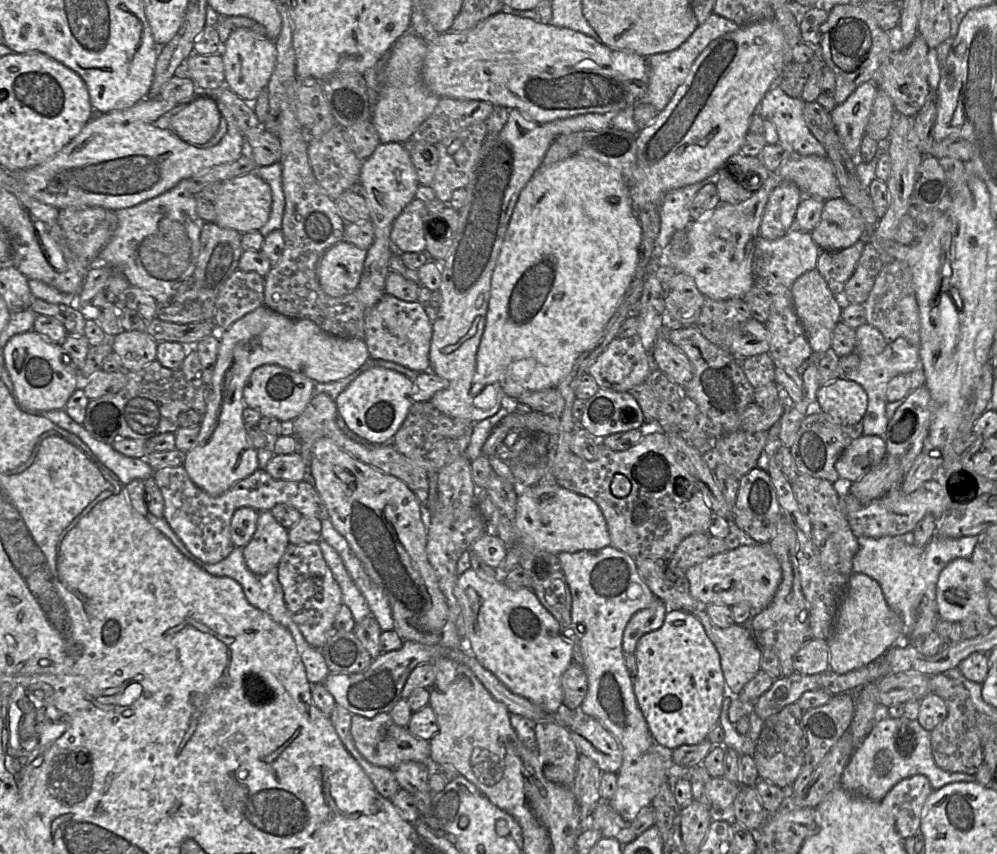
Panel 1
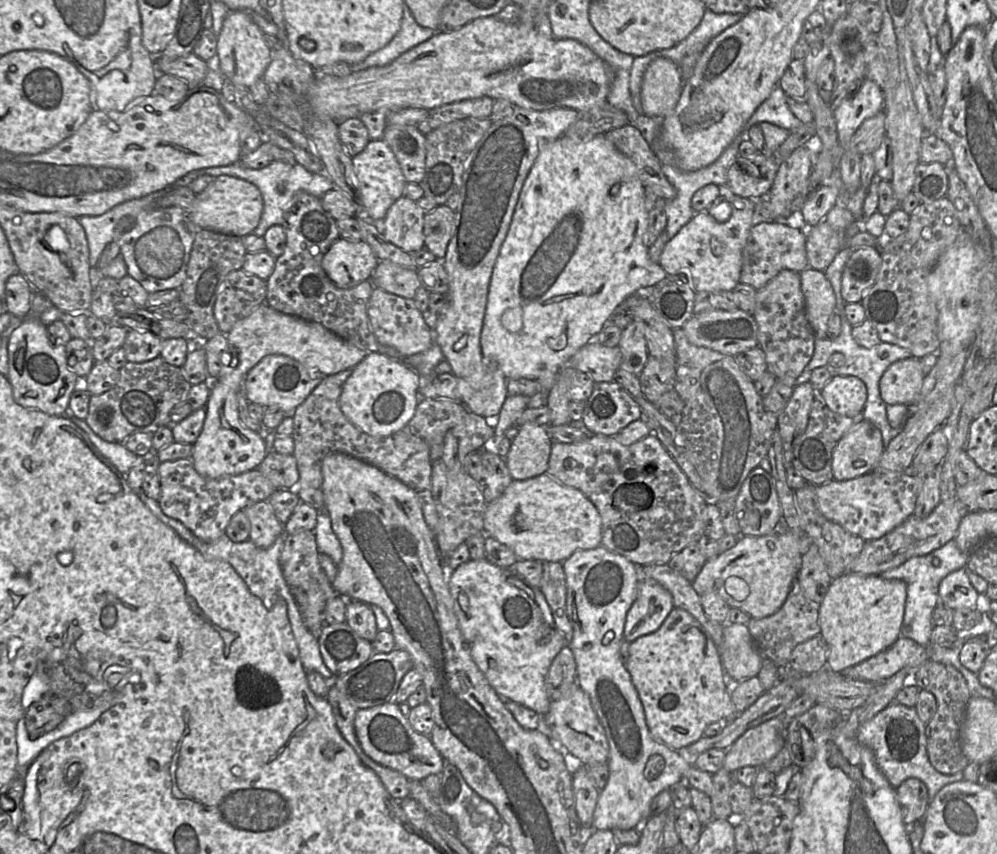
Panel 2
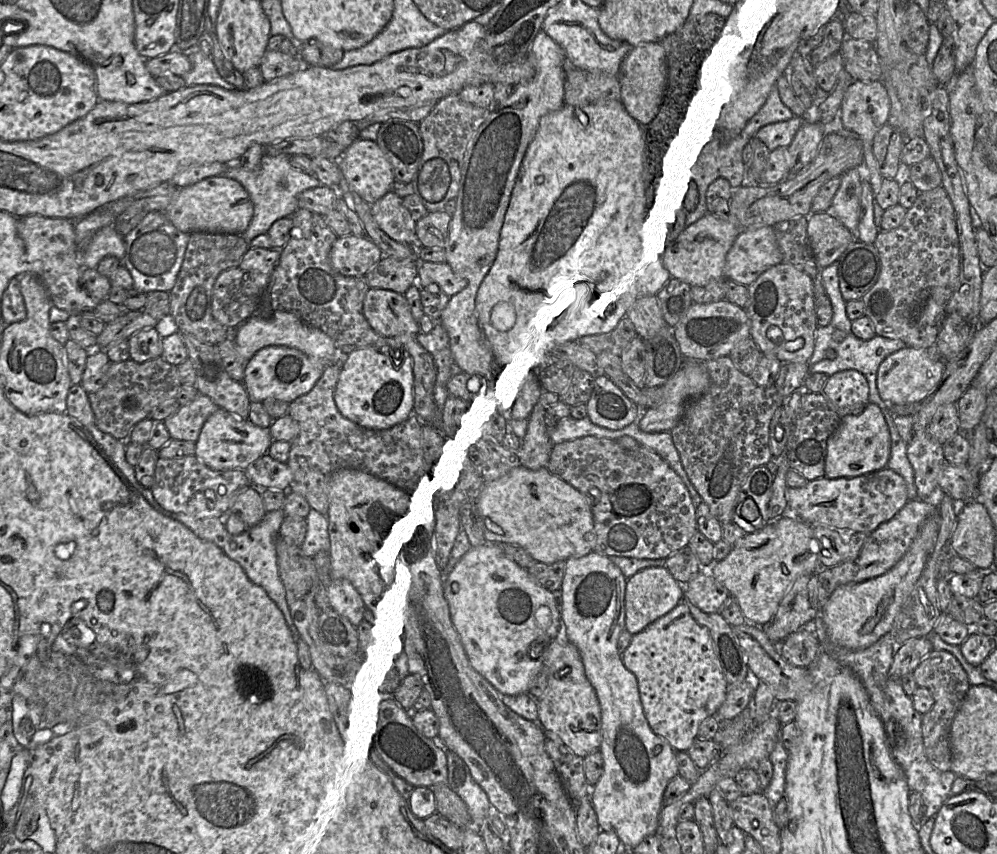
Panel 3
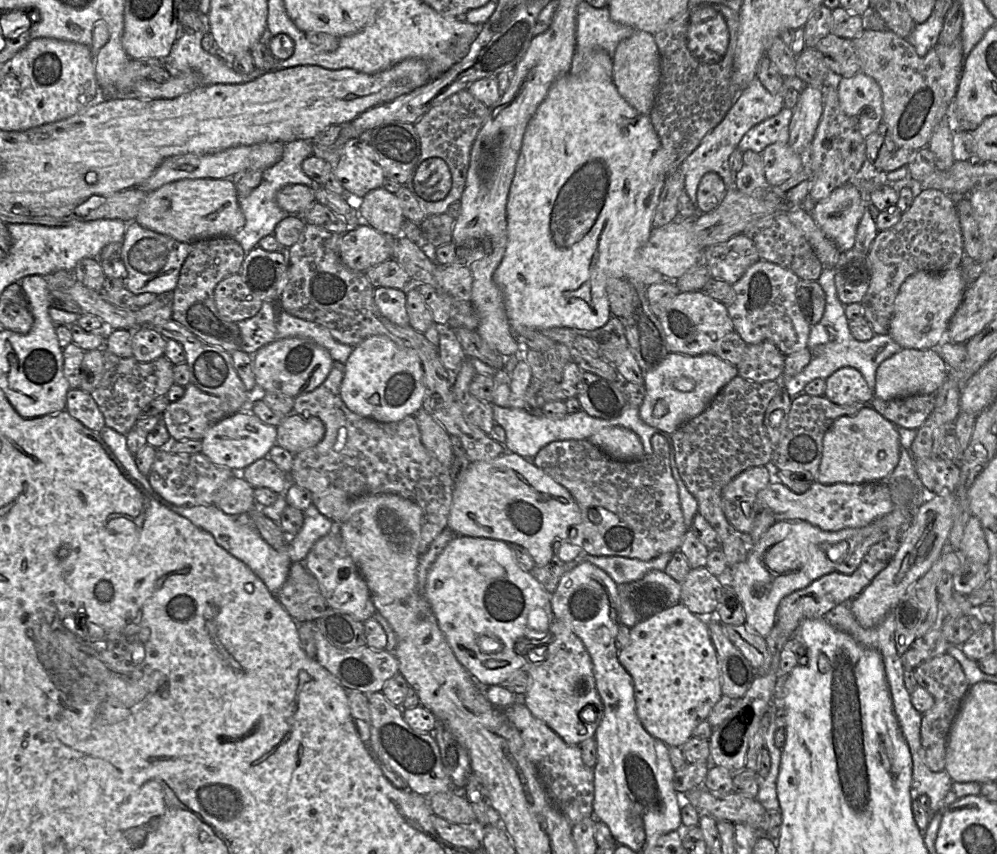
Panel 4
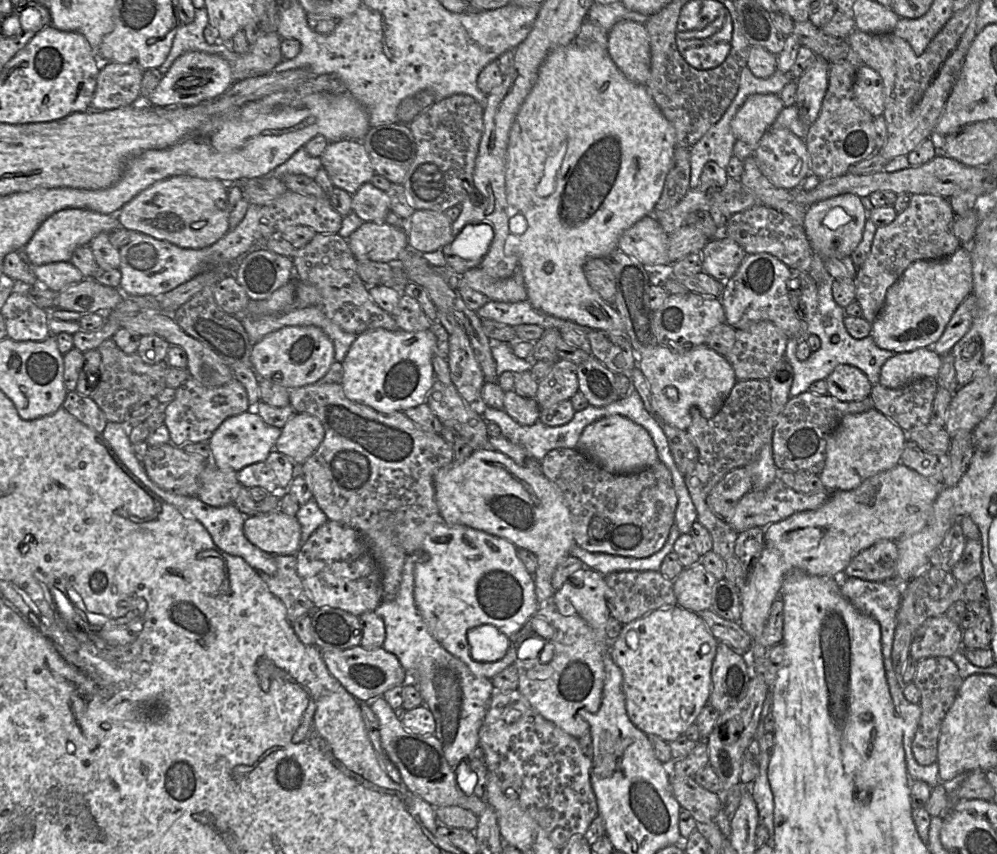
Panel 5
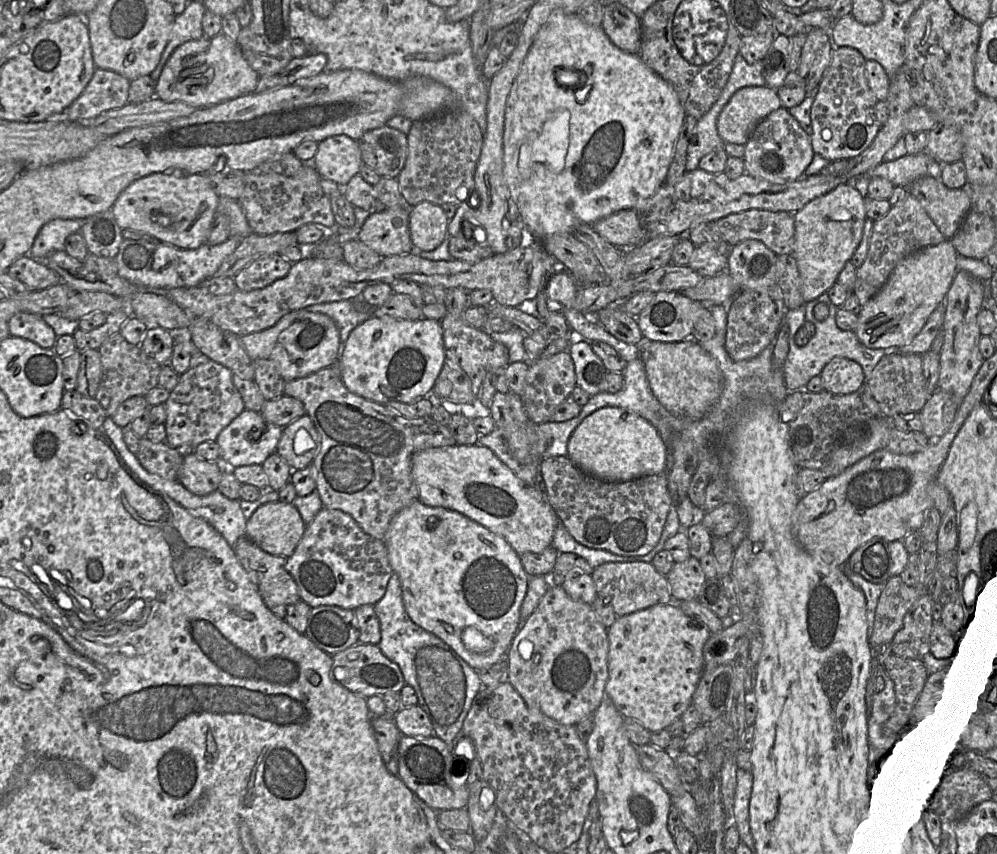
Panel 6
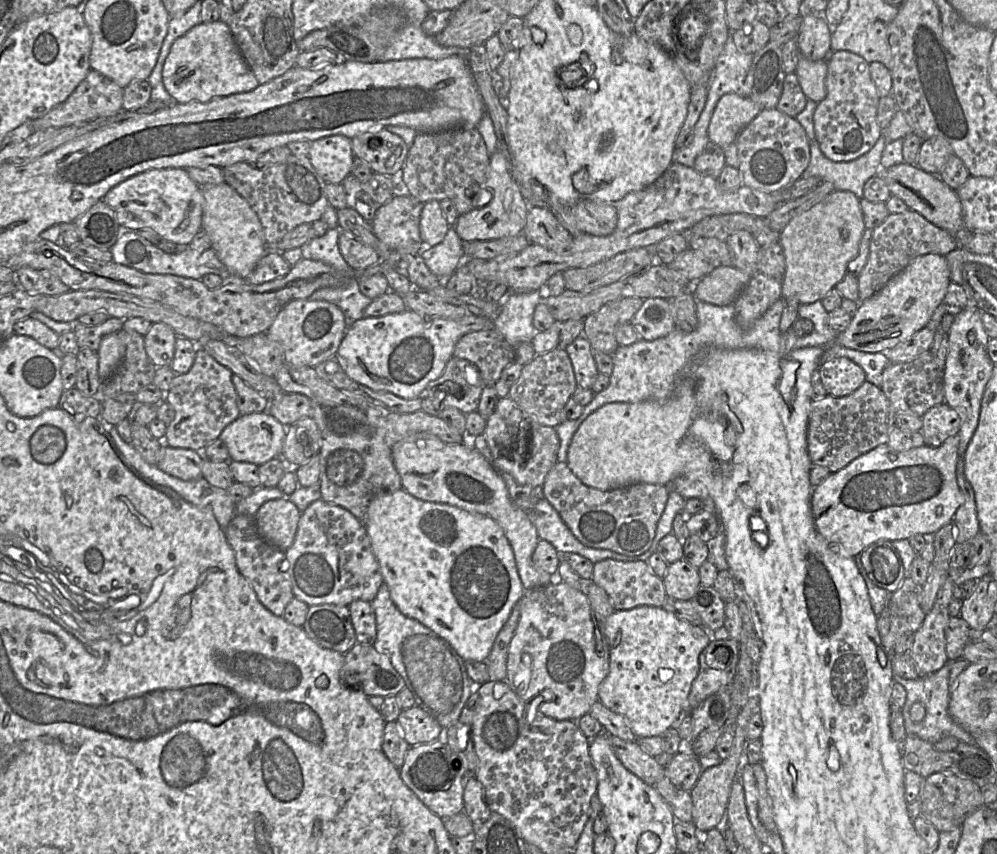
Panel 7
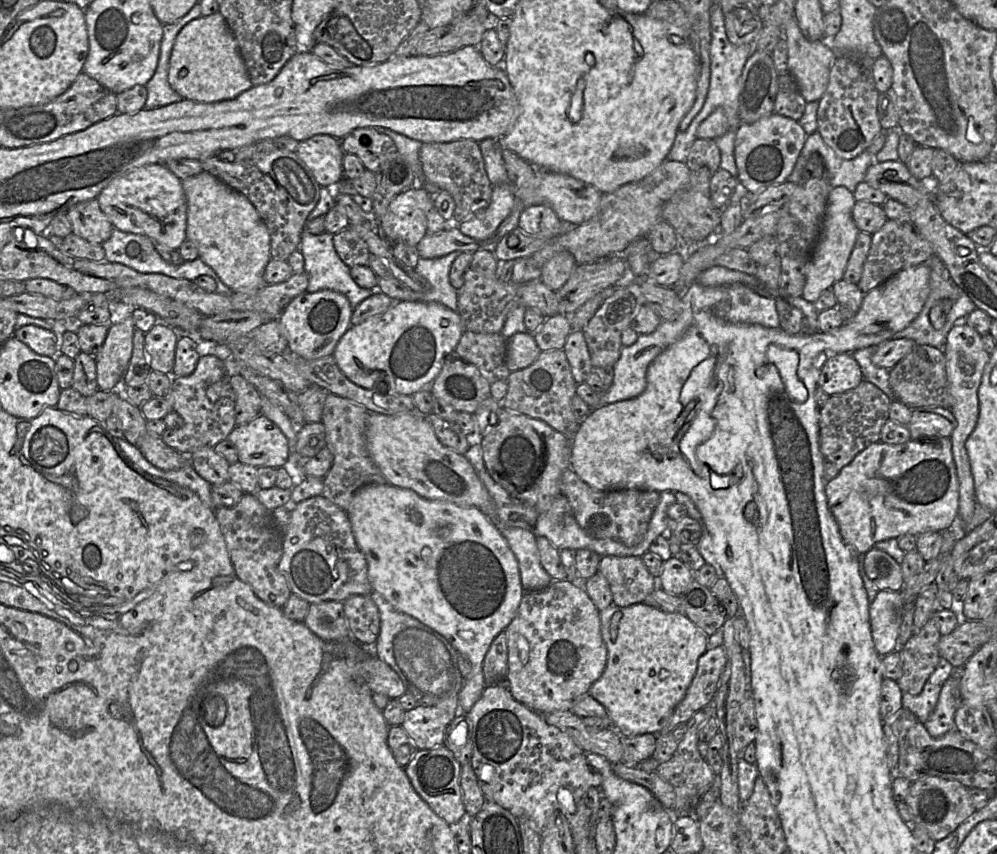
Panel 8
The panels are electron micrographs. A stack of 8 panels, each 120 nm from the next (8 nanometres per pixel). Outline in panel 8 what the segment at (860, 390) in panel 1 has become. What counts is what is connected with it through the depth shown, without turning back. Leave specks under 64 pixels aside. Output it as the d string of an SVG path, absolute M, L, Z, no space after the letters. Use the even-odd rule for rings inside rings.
M839 353L827 358L818 379L818 386L829 396L843 394L856 388L864 379L851 353Z

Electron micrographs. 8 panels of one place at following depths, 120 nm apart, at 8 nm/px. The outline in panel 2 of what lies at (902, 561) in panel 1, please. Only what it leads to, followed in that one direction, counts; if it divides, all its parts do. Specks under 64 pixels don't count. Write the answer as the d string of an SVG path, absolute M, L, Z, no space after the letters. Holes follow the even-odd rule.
M951 540L927 555L912 557L902 565L880 574L883 579L898 579L907 585L905 613L900 637L911 639L921 646L930 644L930 636L934 627L933 613L936 606L940 604L939 584L951 572L966 567L968 560L969 554L961 551L955 540Z

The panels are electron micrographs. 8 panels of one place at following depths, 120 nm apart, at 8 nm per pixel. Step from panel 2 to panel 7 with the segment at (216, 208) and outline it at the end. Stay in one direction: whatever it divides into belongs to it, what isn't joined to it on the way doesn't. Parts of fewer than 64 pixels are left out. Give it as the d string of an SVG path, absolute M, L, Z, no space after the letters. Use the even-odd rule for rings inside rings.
M184 168L150 169L113 187L101 200L112 208L120 226L147 229L176 245L188 246L202 229L203 193Z

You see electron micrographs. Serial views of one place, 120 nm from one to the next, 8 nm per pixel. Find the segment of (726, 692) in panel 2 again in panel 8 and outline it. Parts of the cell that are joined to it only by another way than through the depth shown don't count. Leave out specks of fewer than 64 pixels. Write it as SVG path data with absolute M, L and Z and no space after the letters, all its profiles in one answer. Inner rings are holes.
M612 603L599 615L601 635L607 647L607 663L588 694L606 708L612 727L623 738L646 733L658 734L684 698L695 676L698 659L707 651L708 636L682 613L663 612L644 603L627 607Z

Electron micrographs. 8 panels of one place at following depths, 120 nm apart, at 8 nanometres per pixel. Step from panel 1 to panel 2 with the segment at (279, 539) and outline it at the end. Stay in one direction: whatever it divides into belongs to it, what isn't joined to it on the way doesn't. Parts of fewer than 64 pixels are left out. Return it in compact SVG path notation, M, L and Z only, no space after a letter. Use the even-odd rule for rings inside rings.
M267 500L256 502L241 511L250 521L249 539L258 547L270 547L284 531L284 525L278 520Z

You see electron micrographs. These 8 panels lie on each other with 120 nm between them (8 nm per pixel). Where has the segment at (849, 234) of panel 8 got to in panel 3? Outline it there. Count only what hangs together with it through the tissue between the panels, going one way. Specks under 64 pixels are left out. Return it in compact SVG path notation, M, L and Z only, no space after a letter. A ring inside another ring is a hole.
M854 167L845 171L840 178L839 188L826 212L837 218L856 235L861 196L861 177L857 168Z

